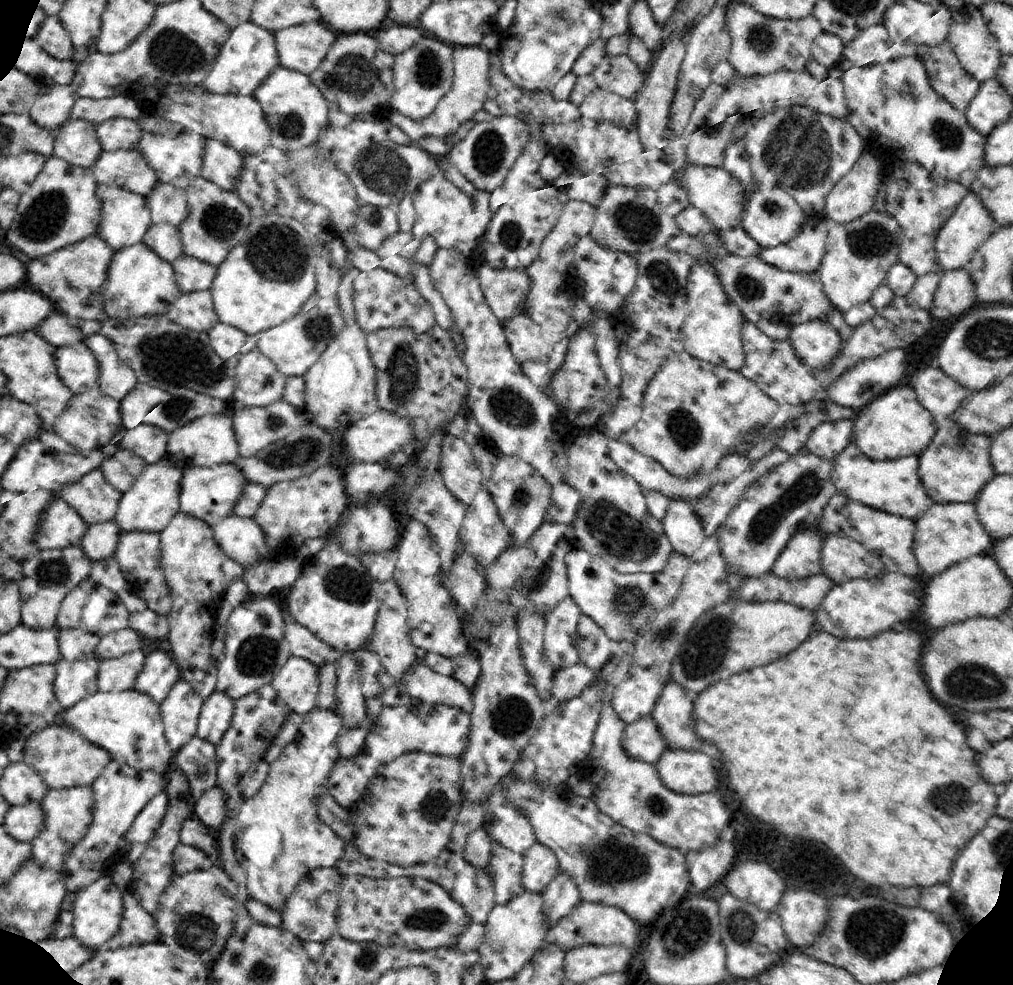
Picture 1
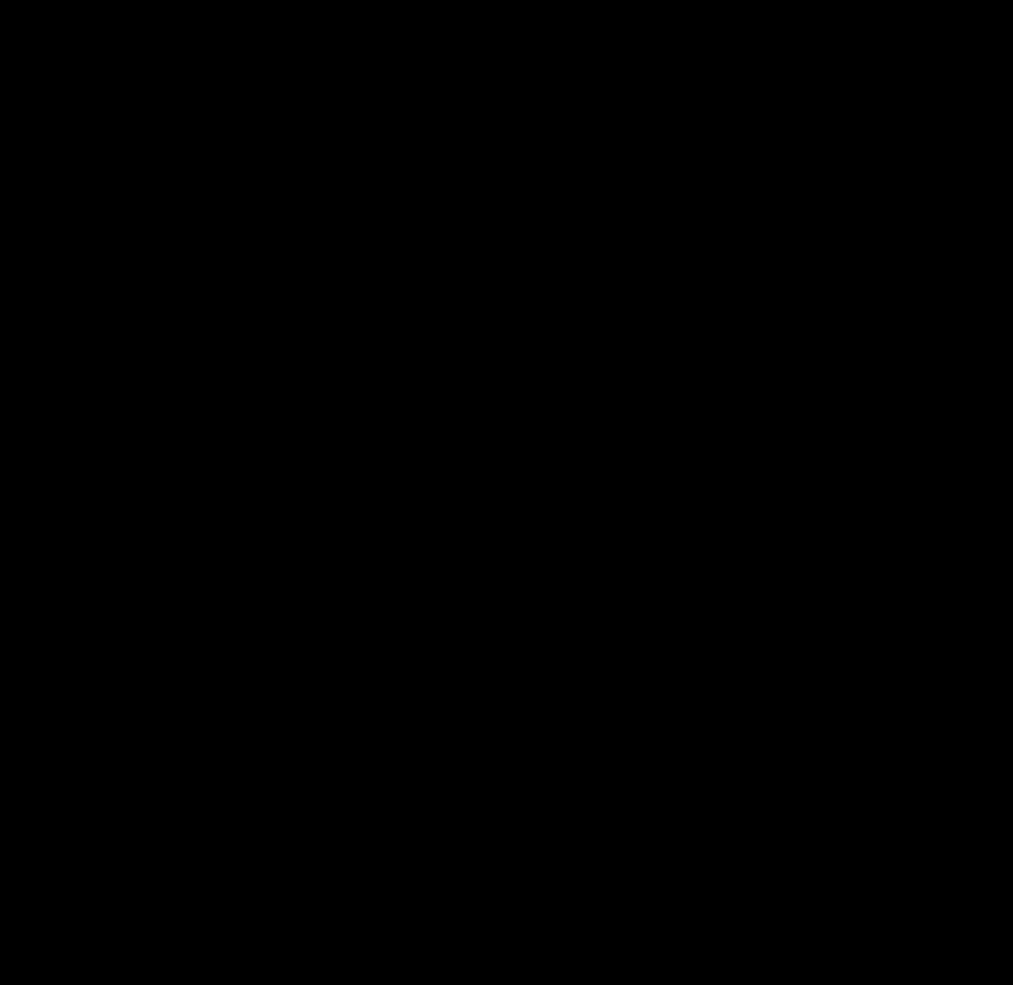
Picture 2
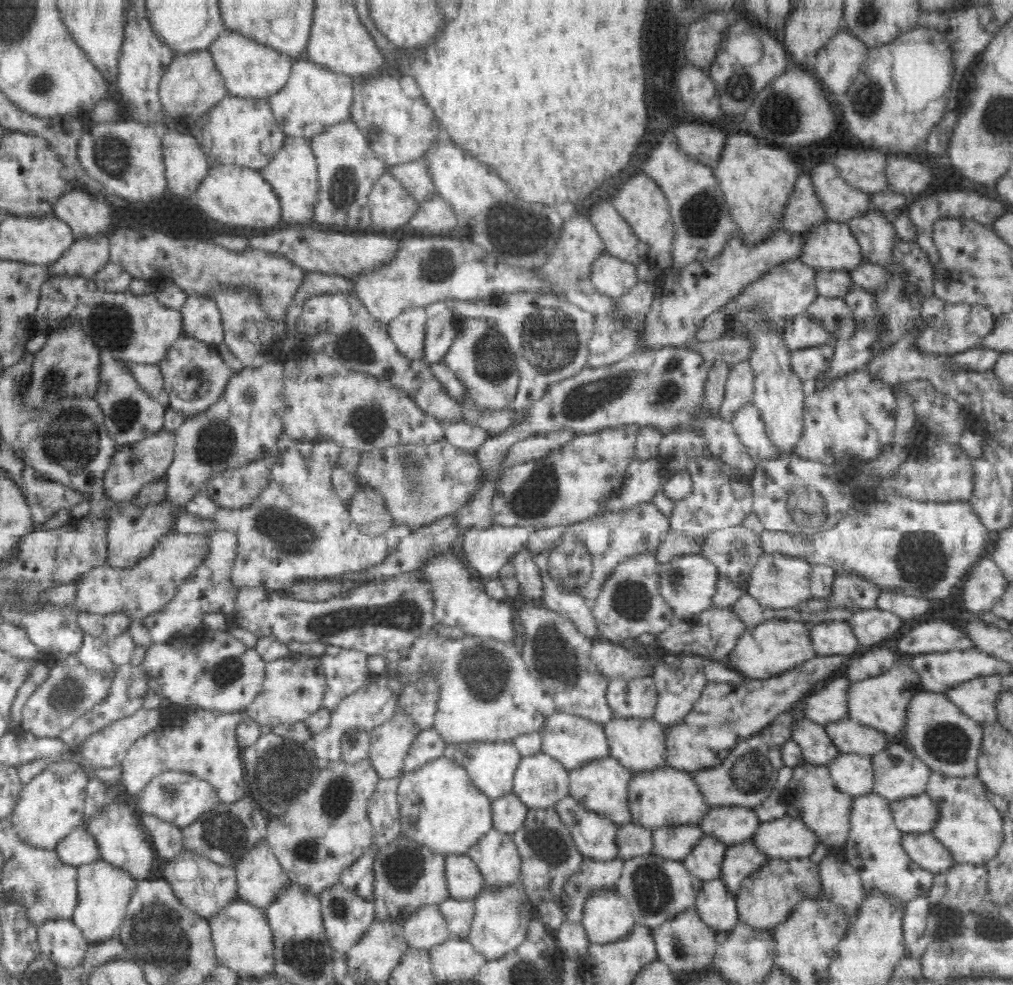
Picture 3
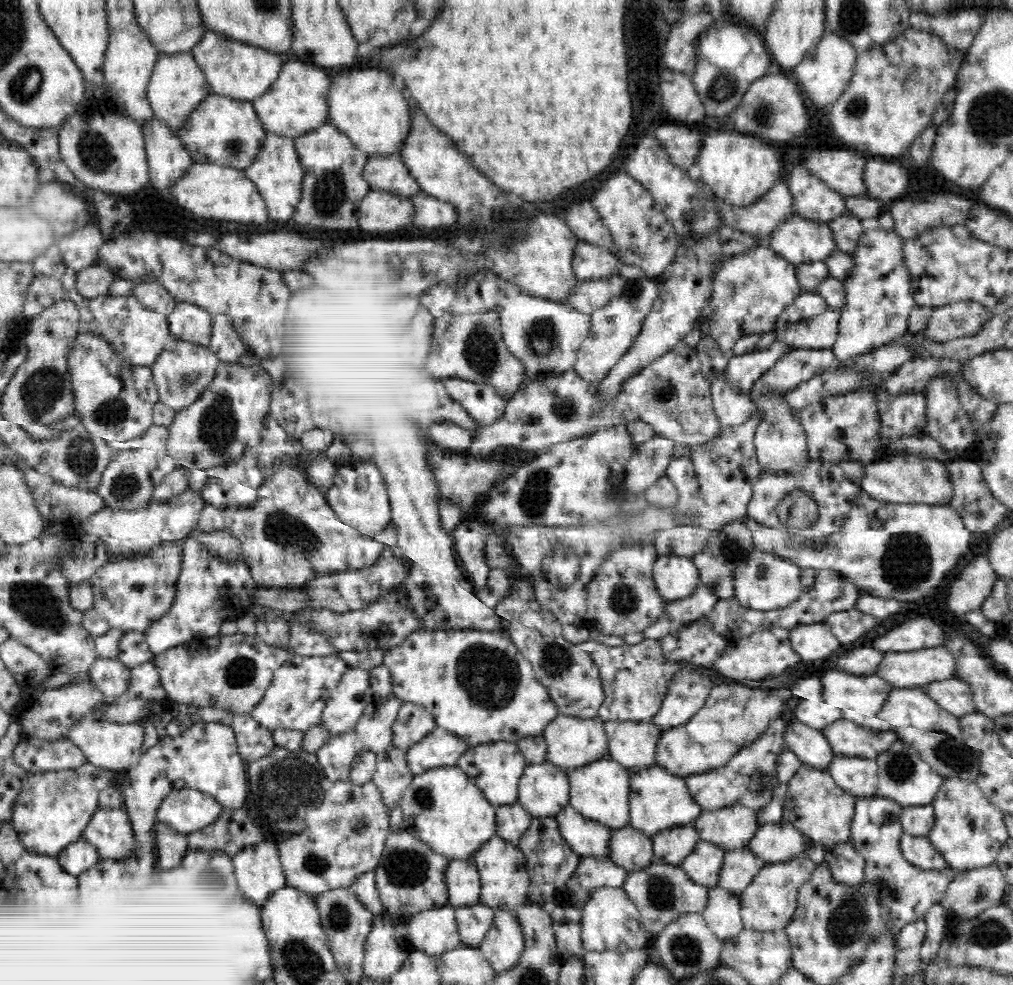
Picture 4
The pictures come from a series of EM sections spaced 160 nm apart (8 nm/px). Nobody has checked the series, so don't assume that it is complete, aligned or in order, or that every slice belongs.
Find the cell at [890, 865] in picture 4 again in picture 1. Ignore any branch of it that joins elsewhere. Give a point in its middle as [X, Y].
[20, 648]

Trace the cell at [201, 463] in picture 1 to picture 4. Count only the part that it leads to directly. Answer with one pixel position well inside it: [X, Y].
[600, 792]

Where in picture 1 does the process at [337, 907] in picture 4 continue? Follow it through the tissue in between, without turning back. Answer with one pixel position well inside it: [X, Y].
[220, 164]

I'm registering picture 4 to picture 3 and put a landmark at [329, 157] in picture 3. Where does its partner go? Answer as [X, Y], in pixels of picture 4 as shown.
[321, 154]

